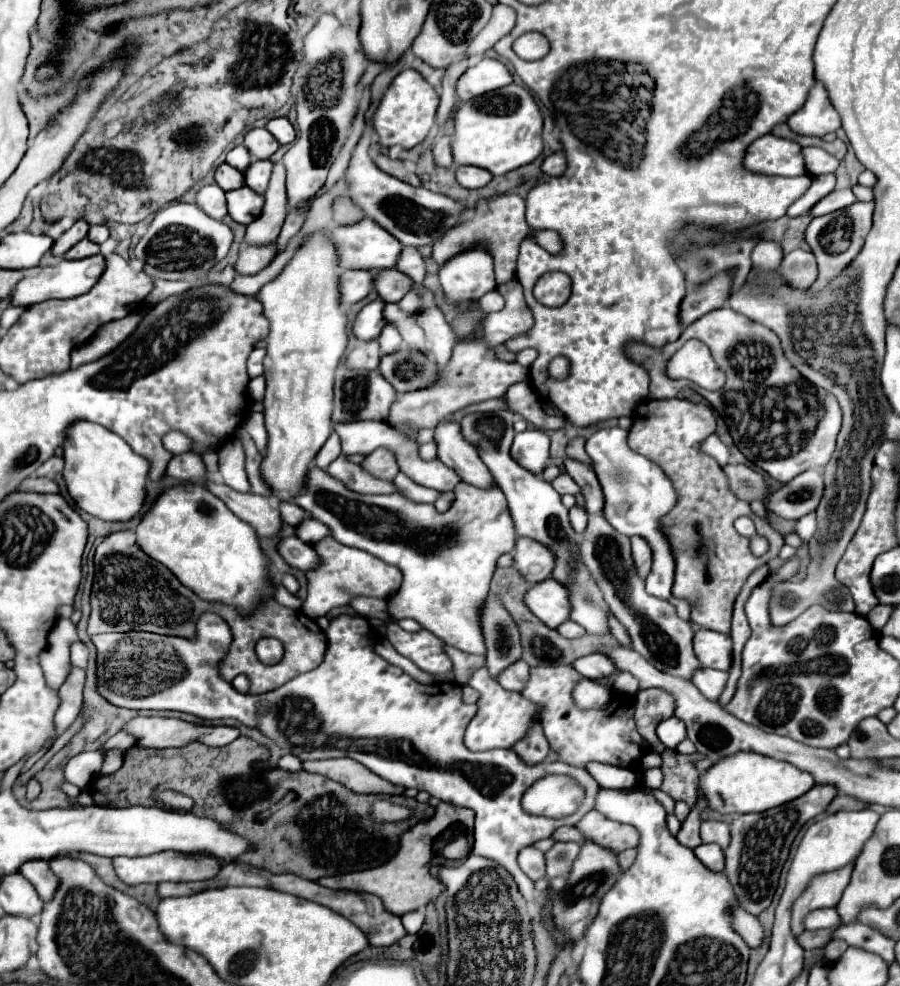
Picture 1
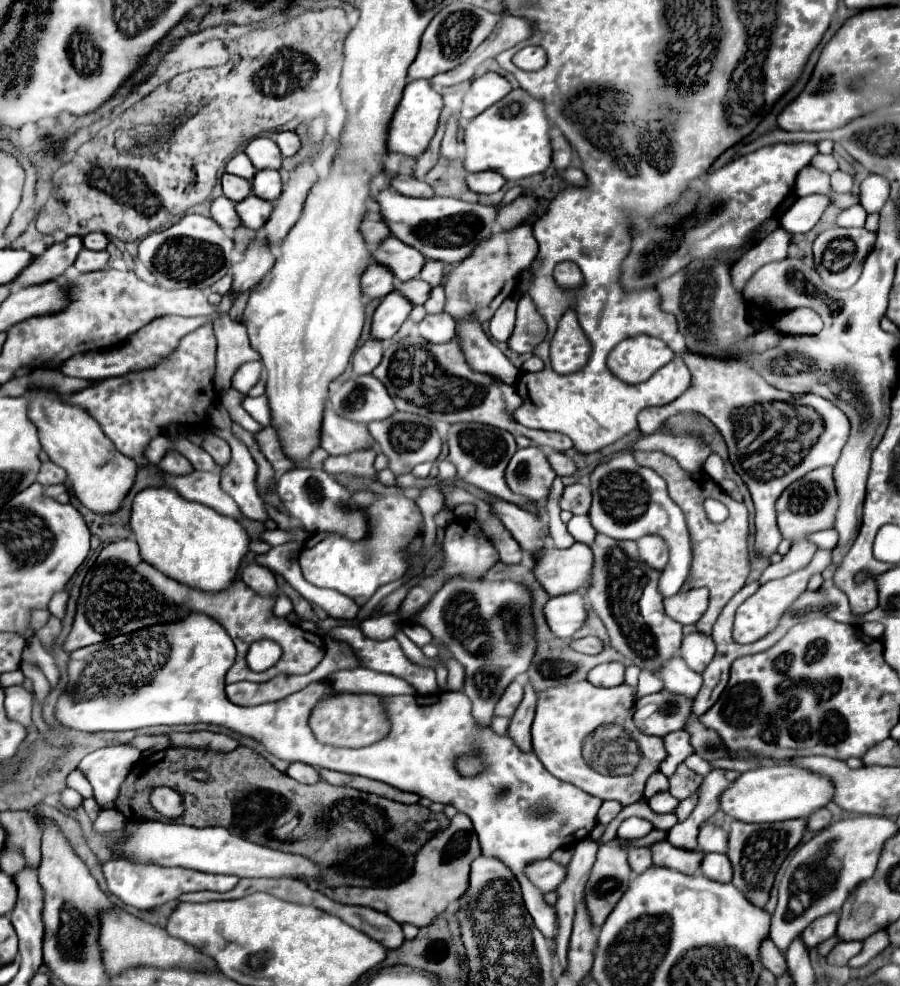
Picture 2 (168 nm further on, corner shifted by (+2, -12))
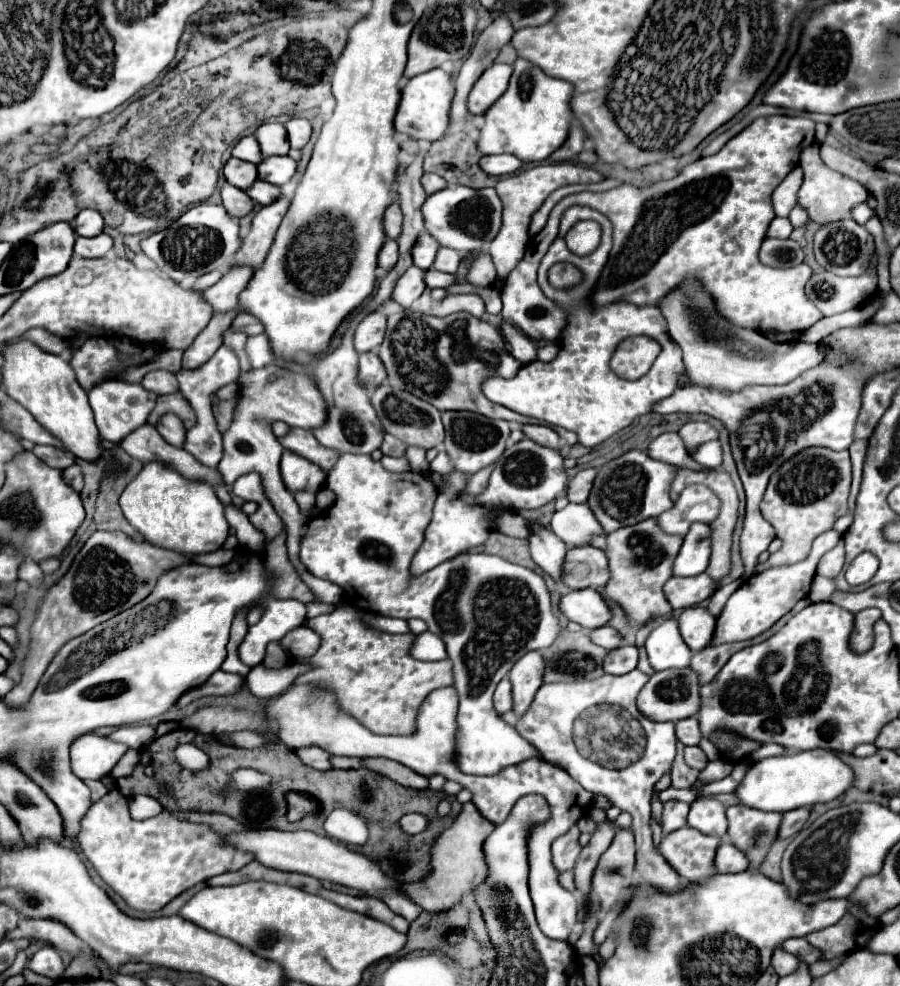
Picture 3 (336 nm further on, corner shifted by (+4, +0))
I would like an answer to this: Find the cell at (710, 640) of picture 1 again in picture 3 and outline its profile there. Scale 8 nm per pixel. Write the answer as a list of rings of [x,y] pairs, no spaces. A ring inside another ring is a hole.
[[[692,606],[678,616],[678,624],[680,624],[680,634],[688,644],[688,648],[692,652],[698,652],[710,642],[716,618],[704,606]]]

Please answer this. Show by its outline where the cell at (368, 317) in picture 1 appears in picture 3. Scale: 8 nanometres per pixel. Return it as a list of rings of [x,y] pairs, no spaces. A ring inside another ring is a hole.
[[[412,266],[398,280],[398,284],[396,284],[394,292],[392,292],[392,300],[398,302],[402,308],[410,308],[412,302],[416,298],[420,298],[424,288],[426,288],[426,284],[424,284],[424,270],[420,270],[418,266]]]

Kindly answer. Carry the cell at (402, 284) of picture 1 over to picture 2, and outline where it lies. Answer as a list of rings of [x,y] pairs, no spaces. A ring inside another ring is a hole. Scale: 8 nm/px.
[[[412,278],[408,282],[402,282],[400,286],[396,286],[396,292],[400,292],[404,298],[408,298],[414,306],[424,304],[428,300],[430,294],[430,286],[426,282],[422,282],[420,278]]]

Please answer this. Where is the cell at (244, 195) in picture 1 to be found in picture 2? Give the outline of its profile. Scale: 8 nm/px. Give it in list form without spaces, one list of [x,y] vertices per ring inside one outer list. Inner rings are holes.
[[[250,194],[248,198],[244,198],[242,202],[236,204],[236,212],[238,212],[240,220],[242,220],[242,226],[252,228],[252,230],[258,230],[270,218],[272,206],[270,206],[270,202],[260,200],[254,194]]]

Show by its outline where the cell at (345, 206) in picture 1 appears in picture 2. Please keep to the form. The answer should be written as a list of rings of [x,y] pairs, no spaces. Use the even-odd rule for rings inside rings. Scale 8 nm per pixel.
[[[368,210],[366,218],[360,224],[360,234],[362,234],[364,242],[372,244],[372,248],[376,248],[388,236],[388,228],[384,226],[378,210]]]

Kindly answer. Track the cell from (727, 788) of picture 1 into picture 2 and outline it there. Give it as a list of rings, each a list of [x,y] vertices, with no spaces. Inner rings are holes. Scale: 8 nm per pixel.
[[[760,766],[738,776],[722,794],[720,810],[740,822],[780,822],[792,818],[808,818],[814,810],[824,808],[832,798],[832,784],[818,774],[808,774],[798,766]]]

